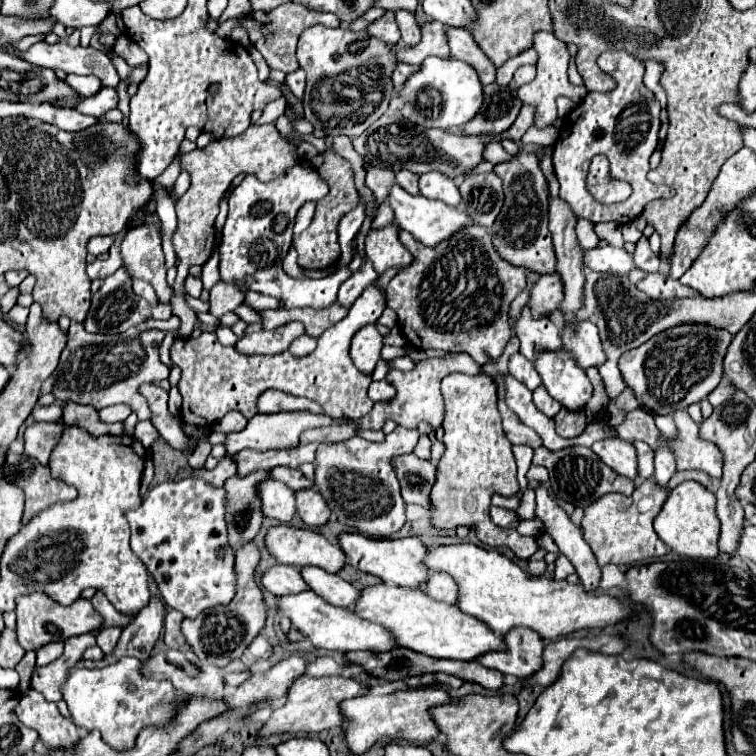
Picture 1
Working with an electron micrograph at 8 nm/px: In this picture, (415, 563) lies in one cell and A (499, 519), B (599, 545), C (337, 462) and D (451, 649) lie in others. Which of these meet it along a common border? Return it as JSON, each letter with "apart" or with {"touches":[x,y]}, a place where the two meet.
{"A":"apart","B":"apart","C":{"touches":[369,536]},"D":{"touches":[401,586]}}

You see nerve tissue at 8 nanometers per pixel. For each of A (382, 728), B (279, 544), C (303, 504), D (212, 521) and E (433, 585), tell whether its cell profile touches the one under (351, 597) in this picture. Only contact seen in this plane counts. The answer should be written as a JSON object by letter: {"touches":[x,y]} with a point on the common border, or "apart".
{"A":"apart","B":{"touches":[320,568]},"C":"apart","D":"apart","E":"apart"}

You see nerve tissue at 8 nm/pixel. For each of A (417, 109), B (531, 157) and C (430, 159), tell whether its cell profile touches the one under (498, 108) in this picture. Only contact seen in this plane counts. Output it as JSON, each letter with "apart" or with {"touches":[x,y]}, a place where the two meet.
{"A":{"touches":[479,110]},"B":"apart","C":{"touches":[497,134]}}

